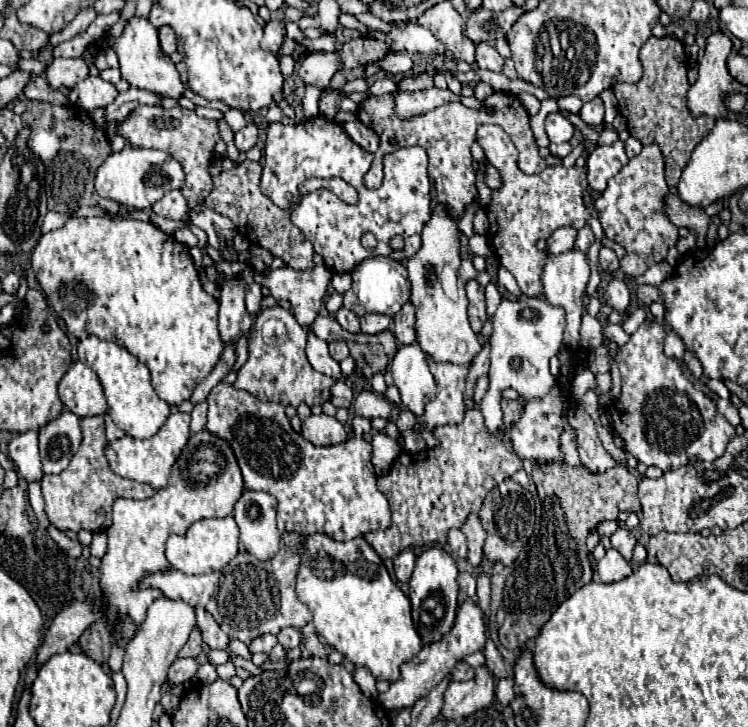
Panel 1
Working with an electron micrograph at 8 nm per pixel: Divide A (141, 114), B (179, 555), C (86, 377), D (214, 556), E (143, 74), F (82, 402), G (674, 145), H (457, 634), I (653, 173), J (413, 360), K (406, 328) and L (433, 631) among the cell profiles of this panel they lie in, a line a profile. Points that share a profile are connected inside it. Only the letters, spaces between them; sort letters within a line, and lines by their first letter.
A
B D
C F
E
G
H
I
J
K
L

